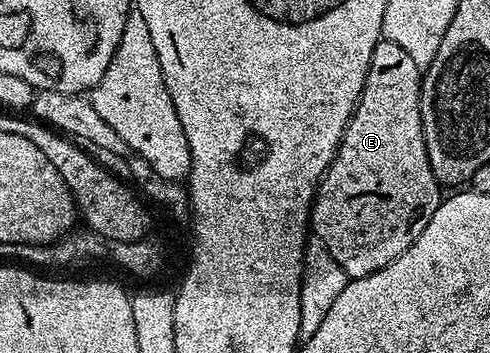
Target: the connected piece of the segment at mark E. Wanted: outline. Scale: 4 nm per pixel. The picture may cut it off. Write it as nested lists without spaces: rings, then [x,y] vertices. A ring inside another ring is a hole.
[[[381,39],[334,161],[318,181],[309,227],[349,279],[364,278],[388,266],[420,234],[444,199],[432,174],[422,133],[422,72],[394,41]]]

